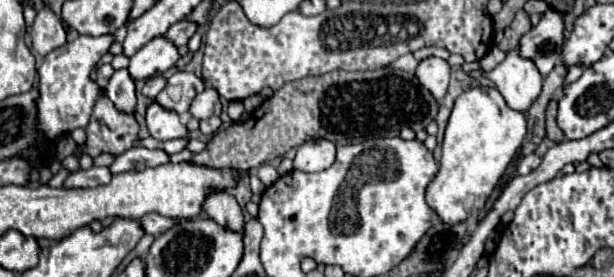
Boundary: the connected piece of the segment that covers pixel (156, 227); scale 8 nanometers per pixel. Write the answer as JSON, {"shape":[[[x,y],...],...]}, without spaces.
{"shape":[[[147,213],[147,215],[143,215],[143,217],[139,219],[141,229],[143,229],[147,235],[153,235],[153,237],[165,233],[167,229],[171,229],[173,223],[175,223],[173,219],[161,217],[161,215],[157,215],[157,213]]]}

